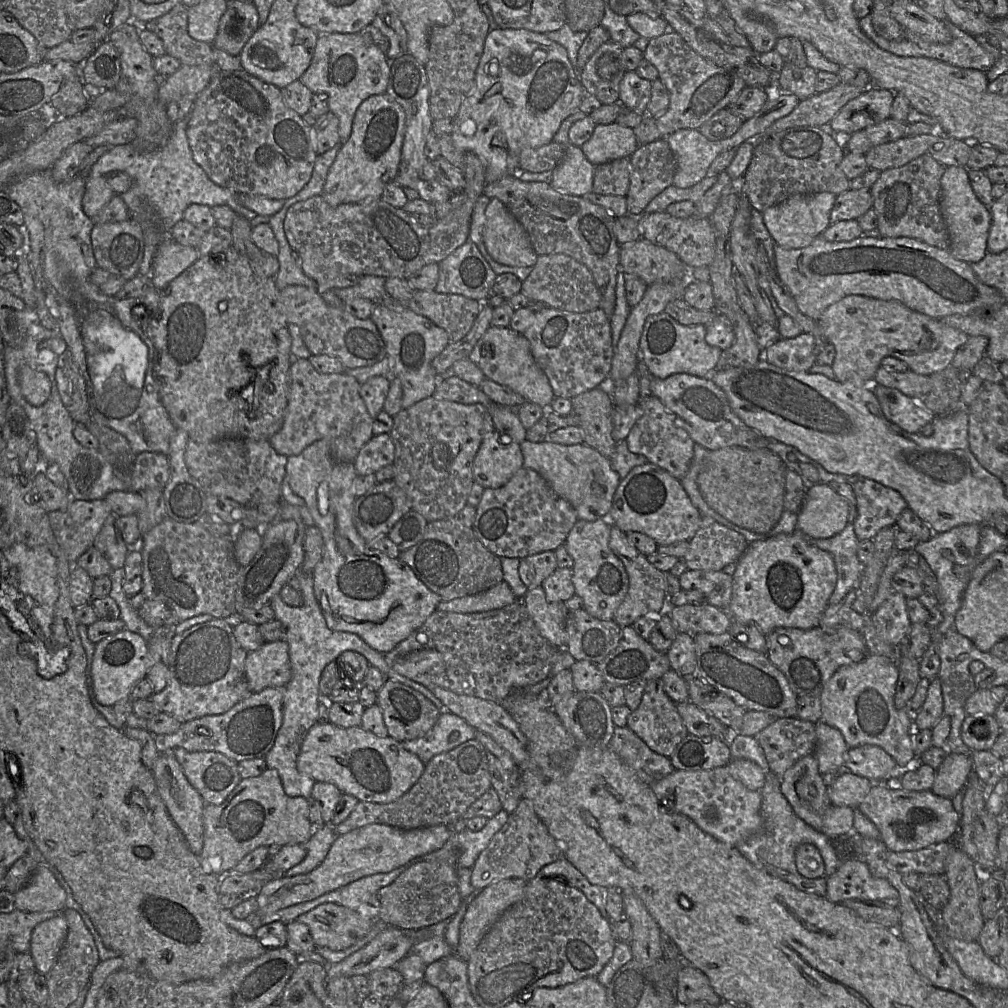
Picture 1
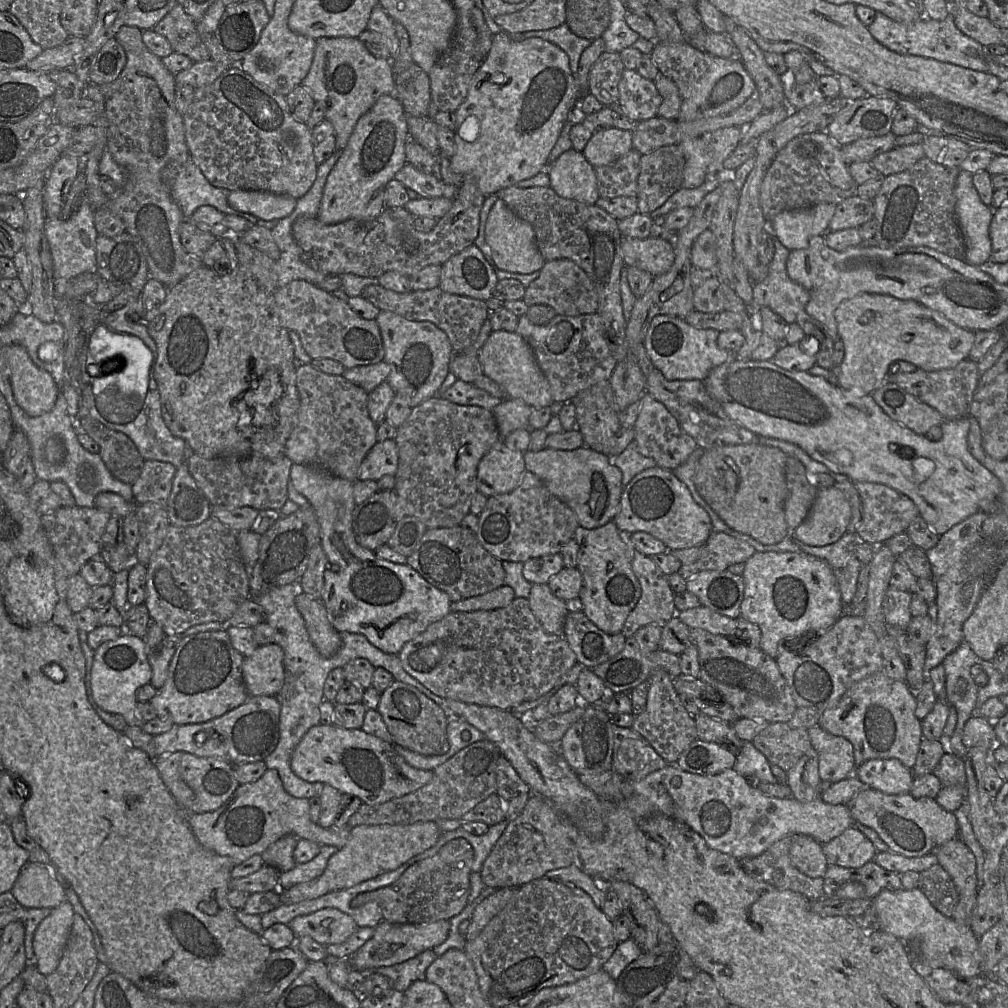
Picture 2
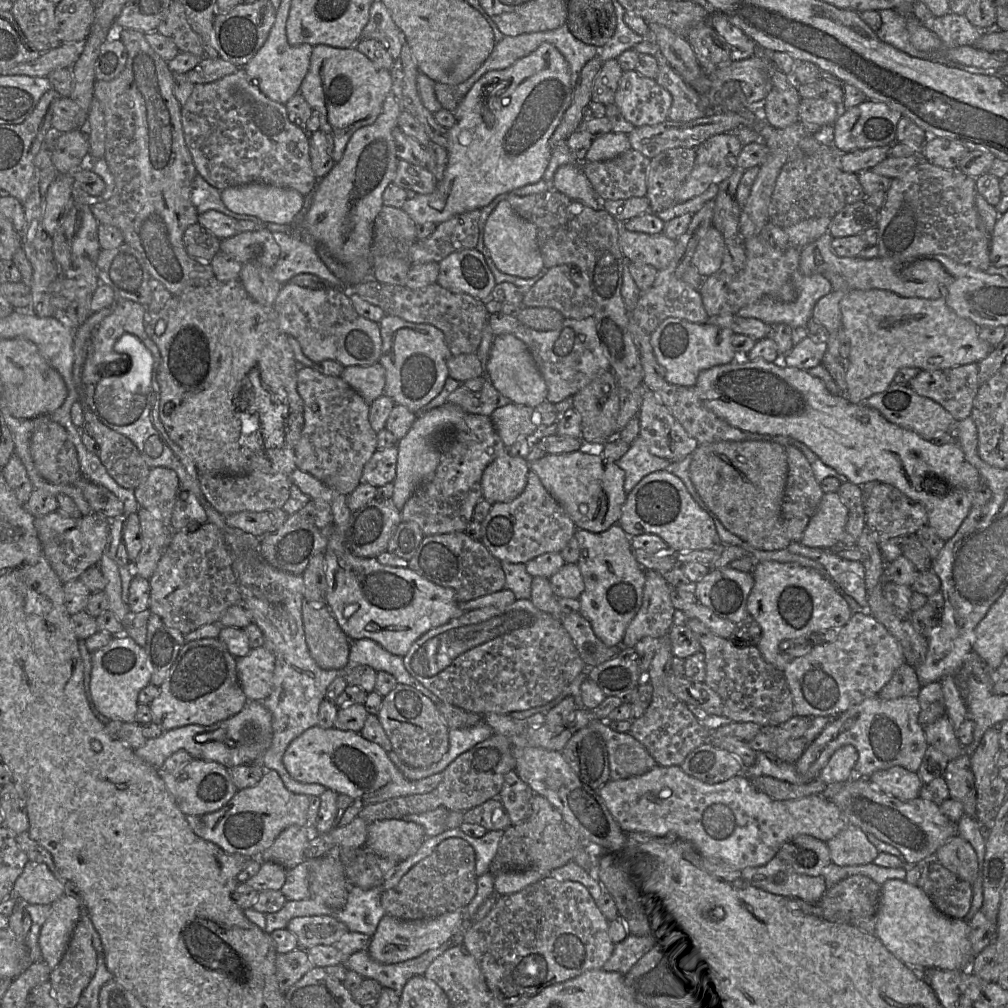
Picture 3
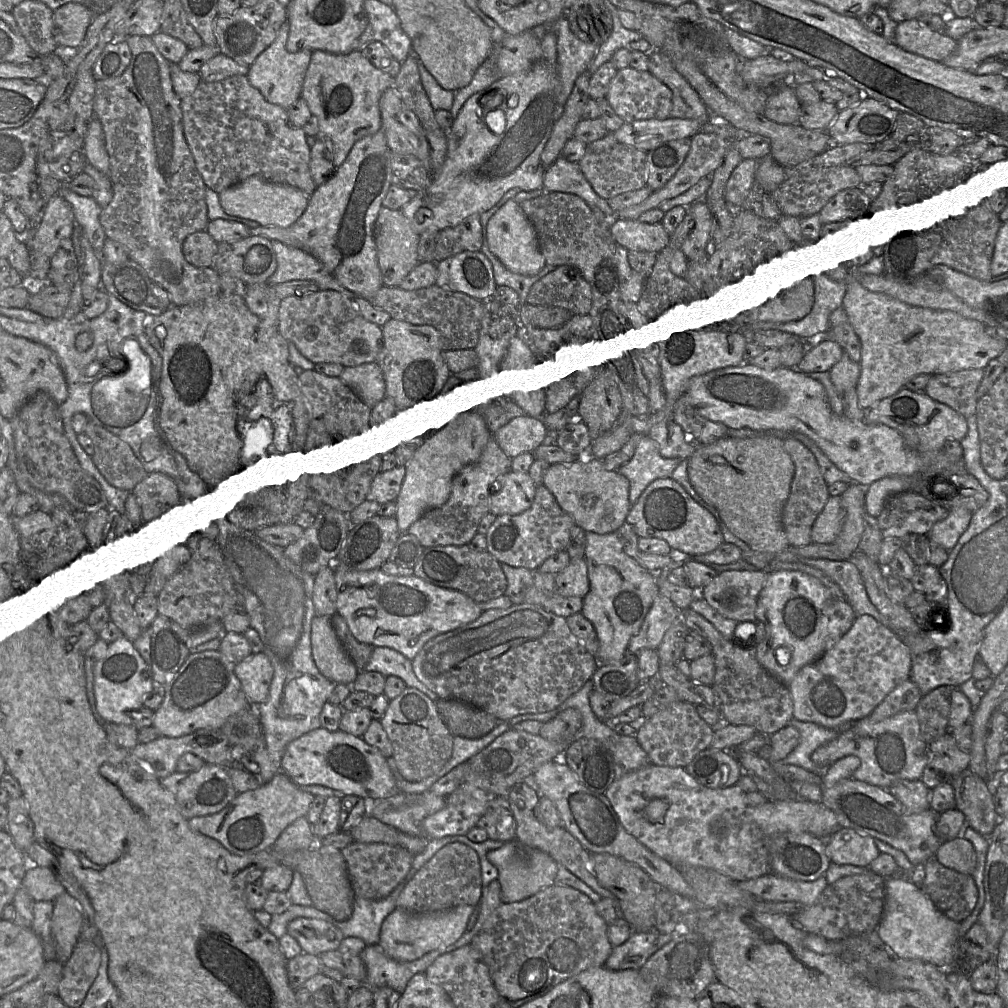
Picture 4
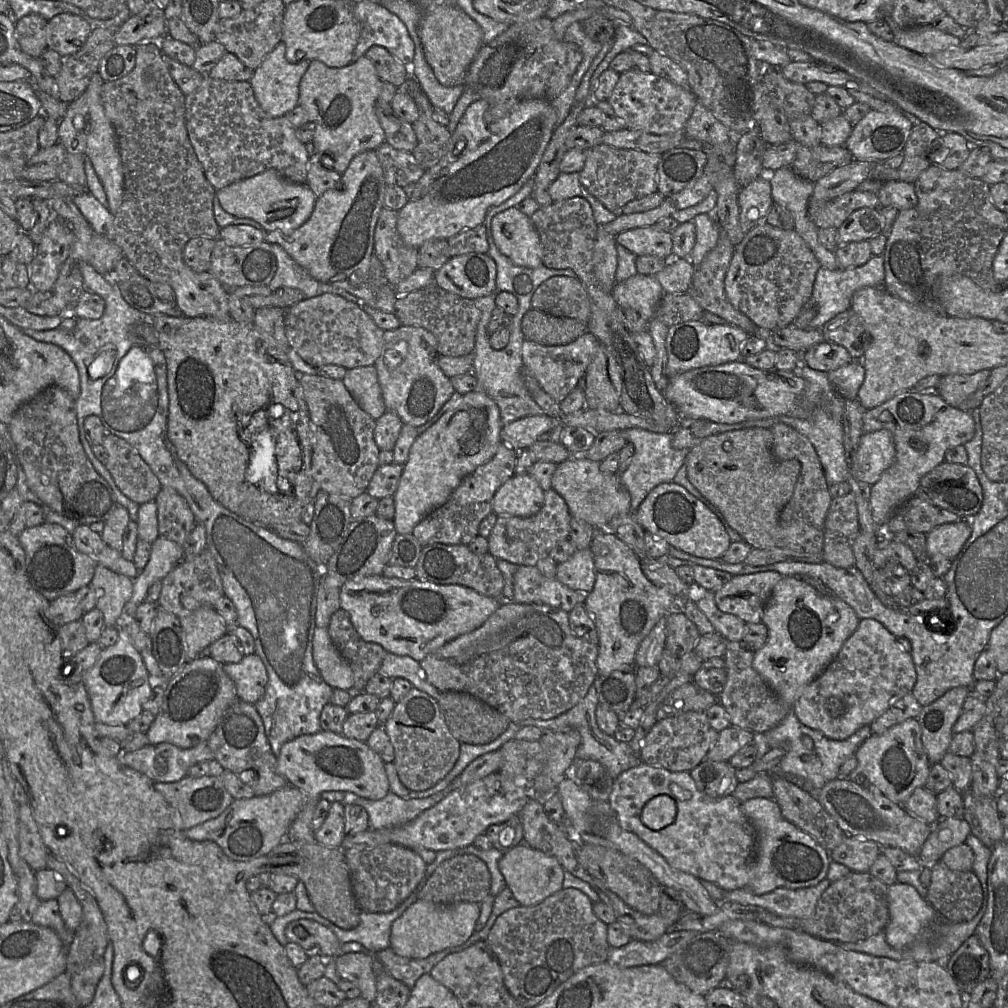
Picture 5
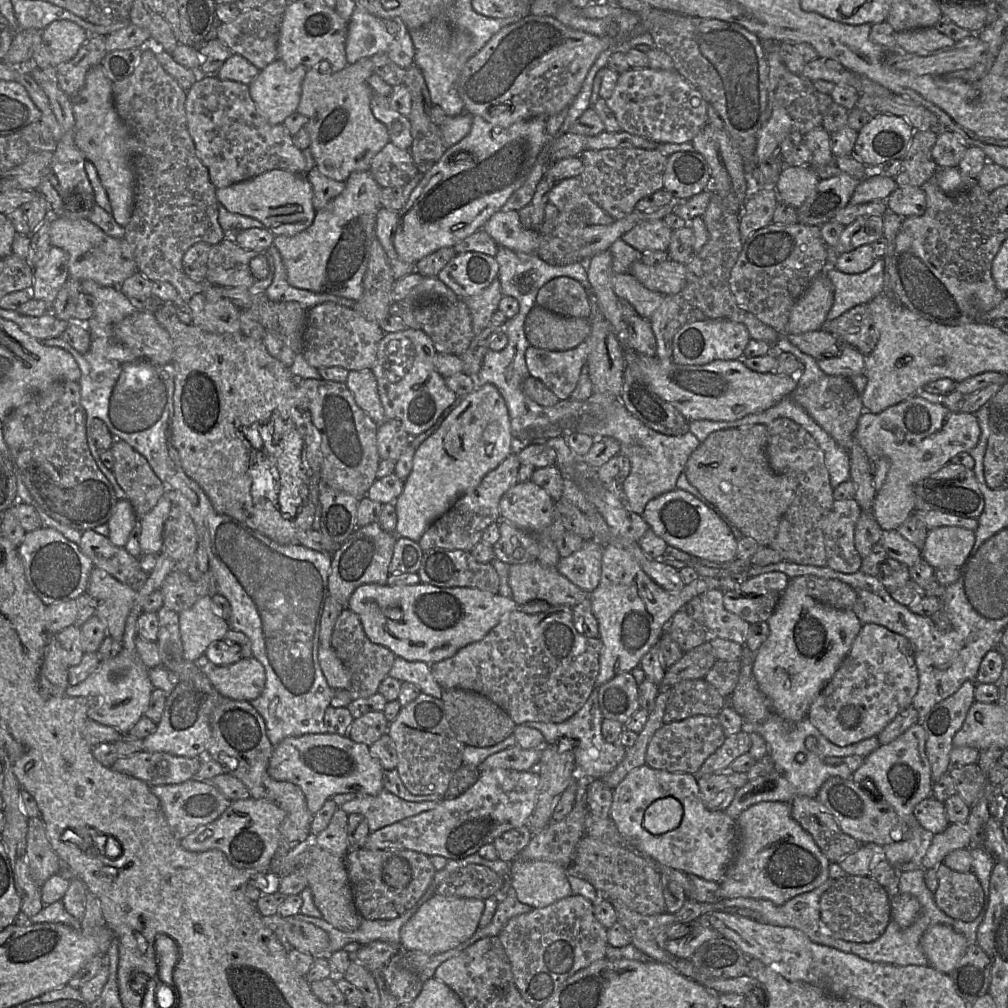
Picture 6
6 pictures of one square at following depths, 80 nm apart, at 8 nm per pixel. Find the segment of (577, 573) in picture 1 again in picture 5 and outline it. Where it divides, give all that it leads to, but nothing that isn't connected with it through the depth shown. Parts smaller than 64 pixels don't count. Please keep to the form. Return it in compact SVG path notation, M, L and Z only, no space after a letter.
M596 529L589 548L593 554L596 579L592 591L585 598L584 604L598 631L598 674L609 674L621 669L621 667L635 664L635 655L642 640L660 619L667 617L674 610L680 610L680 603L685 600L679 600L653 584L644 574L640 560L632 549L609 530Z

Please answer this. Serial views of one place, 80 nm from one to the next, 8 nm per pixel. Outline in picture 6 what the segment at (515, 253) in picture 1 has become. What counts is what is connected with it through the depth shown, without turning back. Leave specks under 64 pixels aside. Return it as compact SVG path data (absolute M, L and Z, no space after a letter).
M516 210L495 213L483 229L498 246L504 246L517 253L534 254L540 245L539 232L523 227Z

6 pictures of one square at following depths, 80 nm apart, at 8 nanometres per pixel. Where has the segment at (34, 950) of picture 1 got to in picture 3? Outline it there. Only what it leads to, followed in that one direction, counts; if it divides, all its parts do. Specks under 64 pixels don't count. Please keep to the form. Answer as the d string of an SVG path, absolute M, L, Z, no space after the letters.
M66 895L51 906L51 913L41 927L38 943L43 962L52 971L68 947L73 930L81 919L81 911L78 901Z

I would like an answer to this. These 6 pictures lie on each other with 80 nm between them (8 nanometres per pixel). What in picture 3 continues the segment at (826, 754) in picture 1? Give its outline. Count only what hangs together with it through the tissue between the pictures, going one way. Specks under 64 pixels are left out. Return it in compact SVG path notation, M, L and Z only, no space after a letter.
M852 745L840 747L831 756L826 766L820 771L819 778L827 785L846 782L854 776L854 766L858 760L858 751Z

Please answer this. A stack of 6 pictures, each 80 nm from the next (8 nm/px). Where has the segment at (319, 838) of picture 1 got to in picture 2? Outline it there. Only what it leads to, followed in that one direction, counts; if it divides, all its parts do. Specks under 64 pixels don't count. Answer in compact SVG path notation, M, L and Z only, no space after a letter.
M329 845L320 846L318 855L312 860L306 863L296 864L289 871L280 872L278 890L284 891L298 883L311 881L324 872L329 858L338 849Z

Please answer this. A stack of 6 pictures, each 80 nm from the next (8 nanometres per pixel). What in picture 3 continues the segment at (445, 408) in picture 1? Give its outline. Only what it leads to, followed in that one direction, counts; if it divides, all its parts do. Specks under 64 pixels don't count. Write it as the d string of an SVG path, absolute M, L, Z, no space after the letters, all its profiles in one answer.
M467 413L464 430L456 431L441 447L440 461L434 475L403 506L402 522L415 522L424 536L464 532L473 520L476 504L484 498L481 488L483 471L506 450L508 448L496 431L491 416Z

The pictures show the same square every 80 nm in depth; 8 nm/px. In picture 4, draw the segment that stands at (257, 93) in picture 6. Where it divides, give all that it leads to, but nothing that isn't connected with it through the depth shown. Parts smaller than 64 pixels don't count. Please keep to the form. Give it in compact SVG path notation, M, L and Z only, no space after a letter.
M287 20L280 27L274 42L255 59L247 73L250 84L258 89L268 102L286 110L301 97L304 77L313 52L308 49L289 52L286 49L288 34L289 21Z

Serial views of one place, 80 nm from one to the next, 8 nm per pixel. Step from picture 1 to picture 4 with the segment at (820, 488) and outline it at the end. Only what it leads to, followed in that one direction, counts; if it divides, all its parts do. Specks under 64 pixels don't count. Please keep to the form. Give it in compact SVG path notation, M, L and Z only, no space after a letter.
M830 496L824 509L816 518L811 539L815 544L834 544L845 519L840 496Z

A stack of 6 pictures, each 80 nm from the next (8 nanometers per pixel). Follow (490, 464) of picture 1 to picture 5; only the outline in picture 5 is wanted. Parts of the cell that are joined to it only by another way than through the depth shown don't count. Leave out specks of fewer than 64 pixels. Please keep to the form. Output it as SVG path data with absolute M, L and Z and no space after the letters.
M529 473L515 474L496 491L492 508L497 515L528 517L543 506L544 490Z

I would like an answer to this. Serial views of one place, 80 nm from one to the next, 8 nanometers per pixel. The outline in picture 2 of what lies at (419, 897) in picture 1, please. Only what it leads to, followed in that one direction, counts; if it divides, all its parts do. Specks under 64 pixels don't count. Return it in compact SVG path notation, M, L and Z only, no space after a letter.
M463 838L447 842L437 854L406 869L392 884L376 891L365 892L350 901L352 907L368 901L379 903L383 920L396 924L424 924L449 920L467 905L473 848Z

